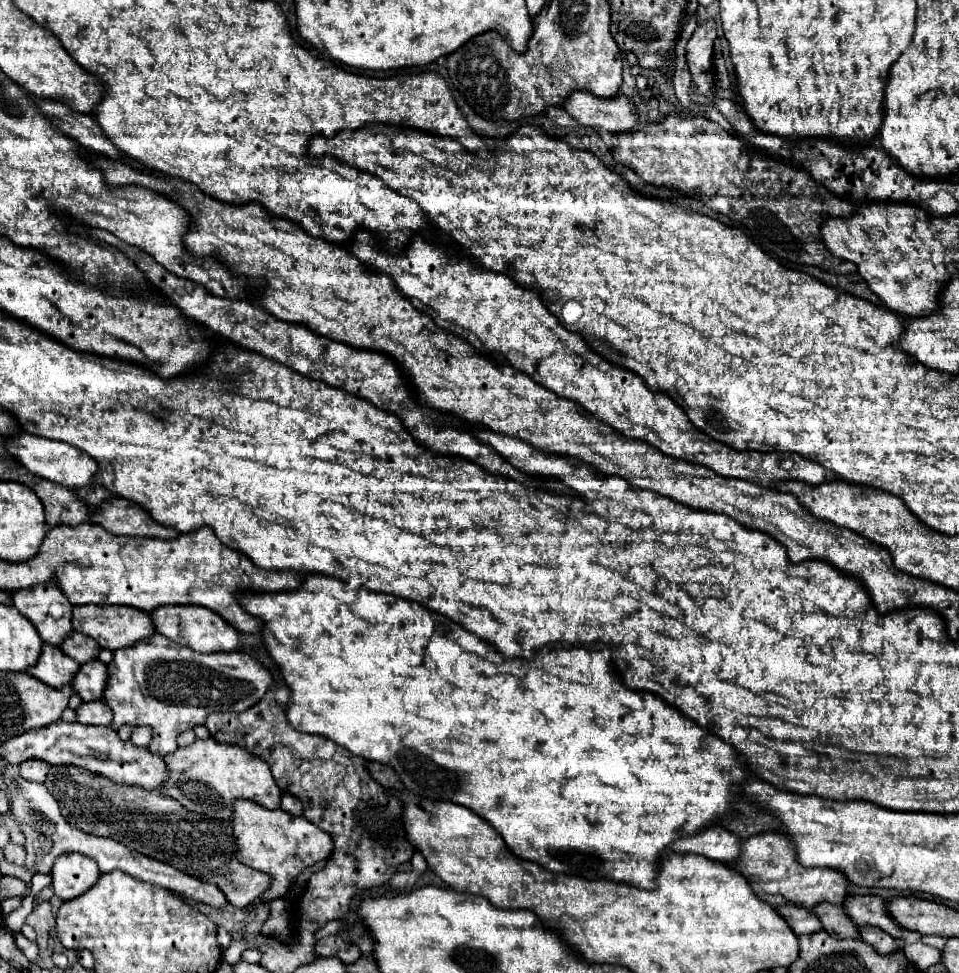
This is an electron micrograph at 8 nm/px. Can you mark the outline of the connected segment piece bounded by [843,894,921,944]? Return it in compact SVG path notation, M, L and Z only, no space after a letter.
M849 896L843 902L843 908L847 916L855 924L869 924L869 926L879 926L881 930L889 932L893 938L901 938L907 944L919 942L921 934L903 930L901 926L895 924L895 920L887 914L885 900L881 896Z

